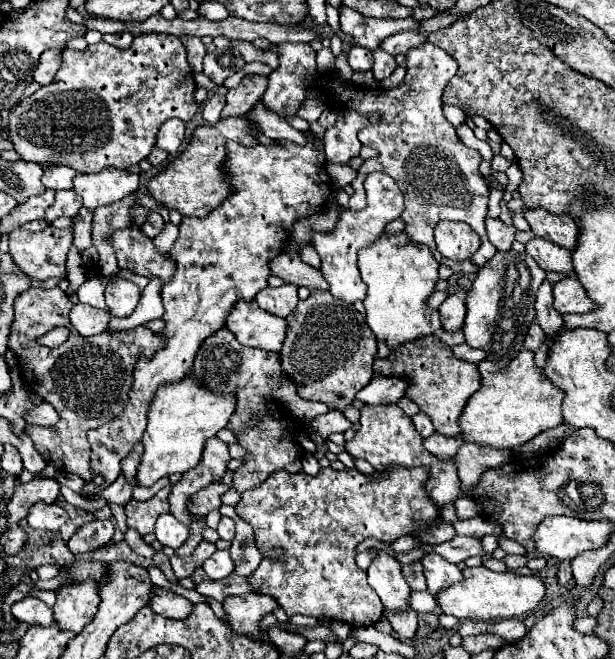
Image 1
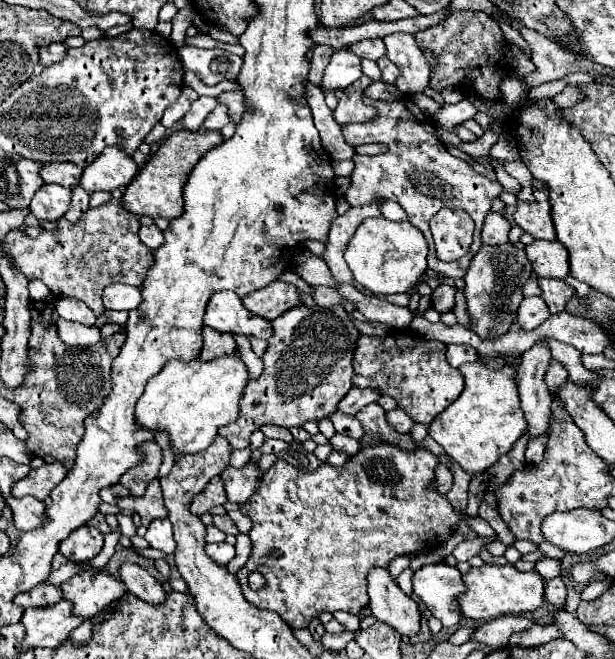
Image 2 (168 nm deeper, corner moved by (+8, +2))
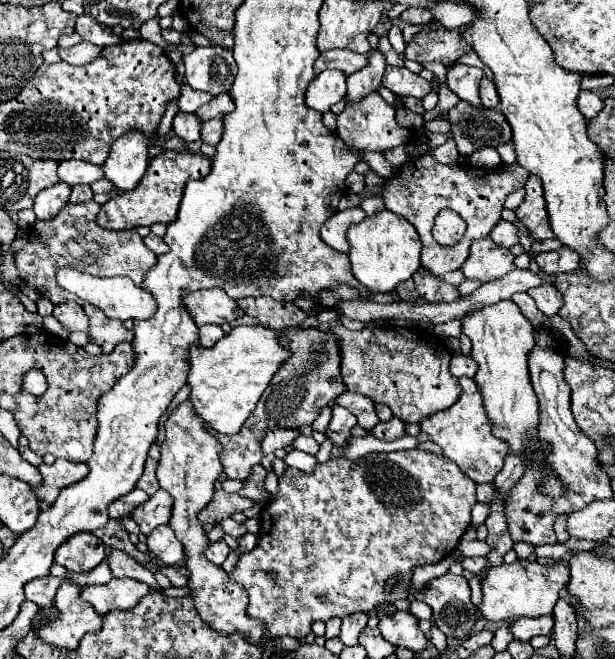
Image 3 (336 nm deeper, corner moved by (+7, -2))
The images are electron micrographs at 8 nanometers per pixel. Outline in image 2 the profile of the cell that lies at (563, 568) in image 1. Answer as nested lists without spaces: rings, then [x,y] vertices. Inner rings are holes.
[[[560,576],[546,582],[546,600],[552,606],[560,606],[560,608],[566,606],[566,586]]]

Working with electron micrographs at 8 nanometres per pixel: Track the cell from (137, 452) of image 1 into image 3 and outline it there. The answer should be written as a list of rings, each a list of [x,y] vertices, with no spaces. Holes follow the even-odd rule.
[[[153,444],[149,450],[149,458],[145,462],[145,472],[143,476],[137,480],[137,488],[145,490],[145,494],[153,496],[159,490],[159,482],[155,478],[155,470],[157,470],[157,462],[159,462],[159,446]]]

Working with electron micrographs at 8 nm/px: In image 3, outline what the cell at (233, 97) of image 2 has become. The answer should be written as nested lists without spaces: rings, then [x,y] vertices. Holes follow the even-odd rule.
[[[217,94],[211,102],[207,102],[197,110],[197,116],[205,122],[211,118],[223,118],[231,110],[233,110],[233,100],[229,98],[229,94]]]

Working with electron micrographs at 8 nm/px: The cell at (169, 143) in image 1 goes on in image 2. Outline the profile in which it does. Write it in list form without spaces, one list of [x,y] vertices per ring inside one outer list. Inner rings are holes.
[[[182,88],[180,98],[178,98],[172,106],[166,108],[164,118],[162,118],[162,126],[164,126],[164,128],[172,128],[172,126],[186,114],[188,106],[190,106],[192,100],[196,100],[196,98],[198,98],[198,94],[196,94],[194,90],[190,90],[190,88]]]

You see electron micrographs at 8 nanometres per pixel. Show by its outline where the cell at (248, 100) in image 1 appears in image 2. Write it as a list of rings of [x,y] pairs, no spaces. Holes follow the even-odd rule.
[[[216,106],[210,114],[208,114],[208,118],[204,120],[204,130],[220,130],[222,126],[226,126],[230,122],[230,118],[228,118],[228,112],[224,110],[224,106]]]

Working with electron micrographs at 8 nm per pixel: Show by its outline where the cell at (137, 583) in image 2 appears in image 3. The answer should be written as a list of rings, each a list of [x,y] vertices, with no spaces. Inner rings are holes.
[[[111,550],[109,554],[109,566],[111,566],[111,572],[115,578],[133,578],[133,580],[139,580],[139,582],[145,582],[149,584],[153,590],[161,590],[155,576],[145,568],[141,566],[139,562],[135,562],[131,556],[127,556],[125,552],[121,550]]]

